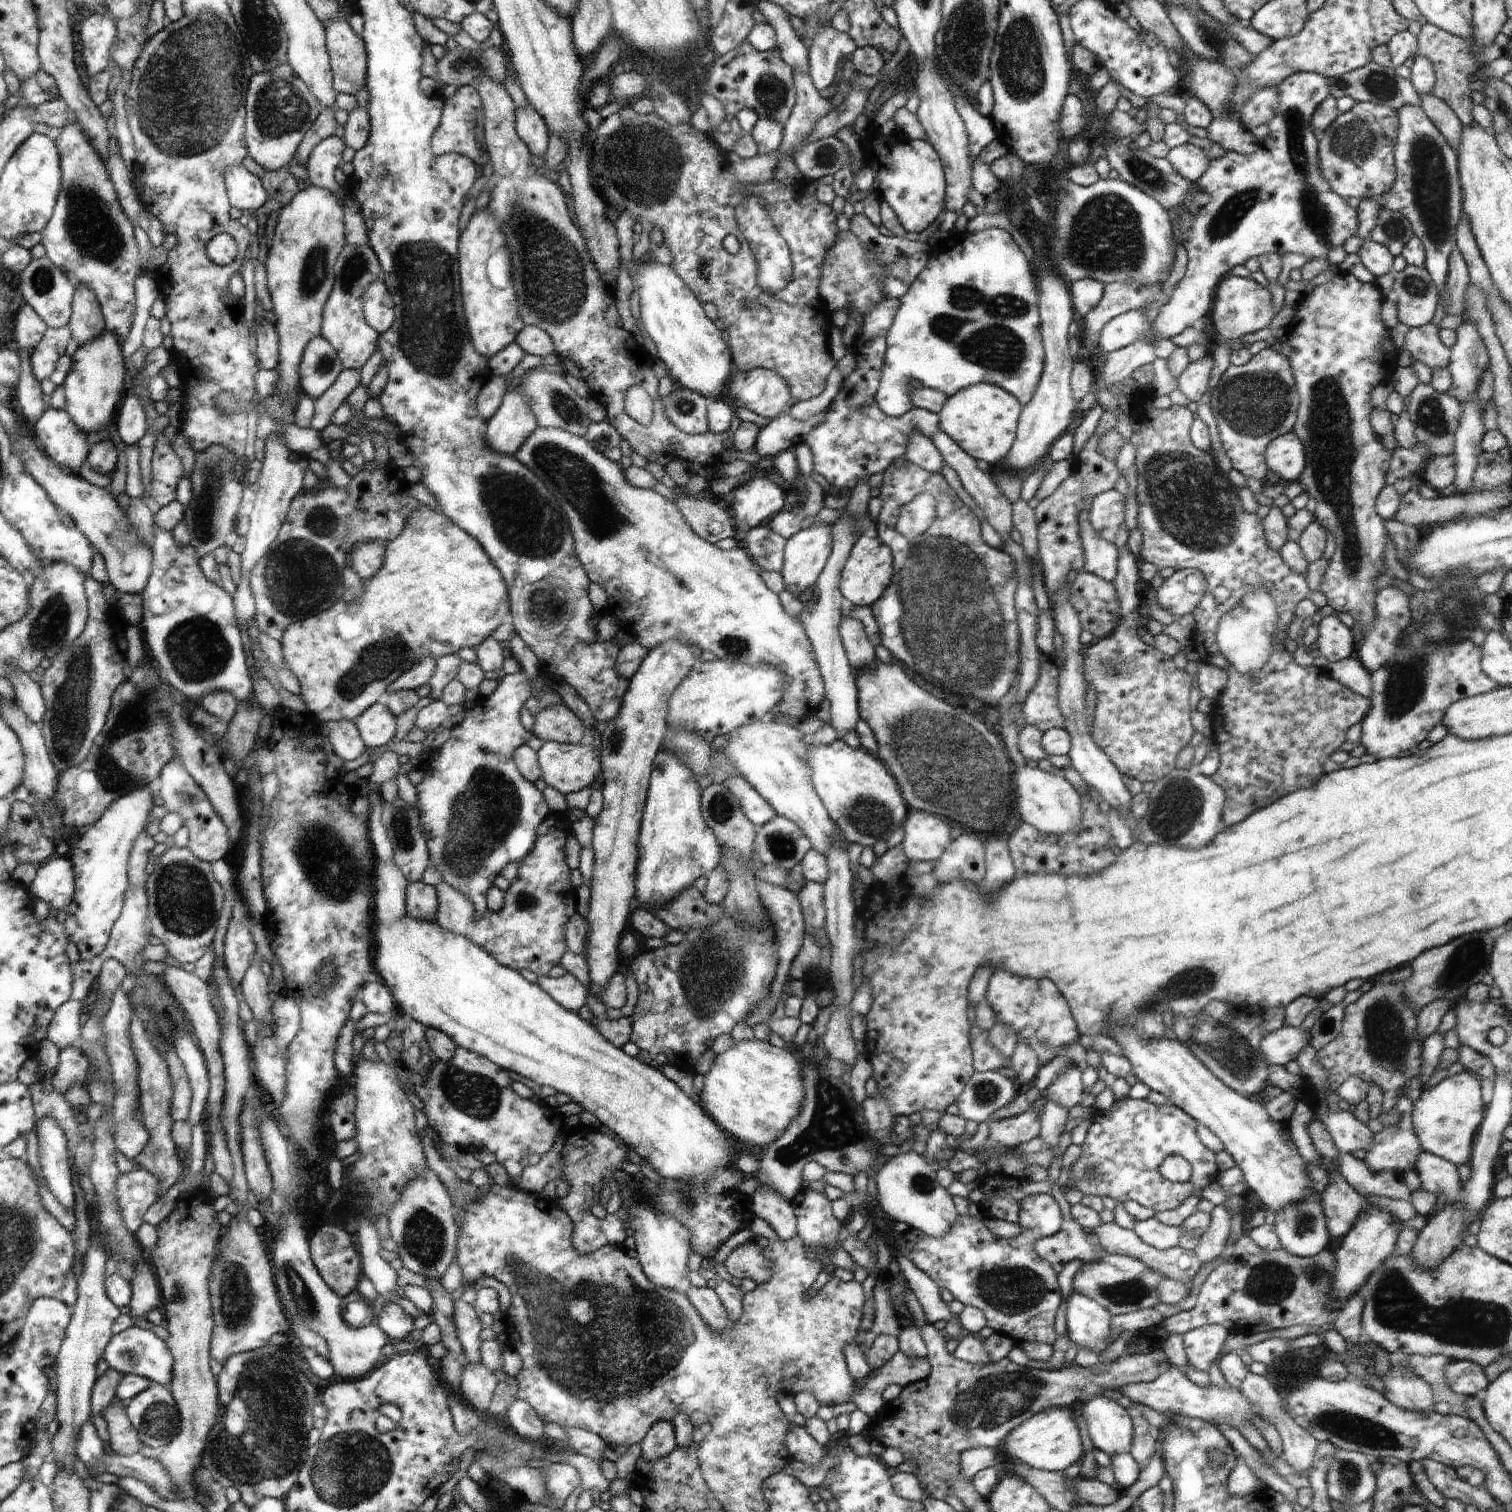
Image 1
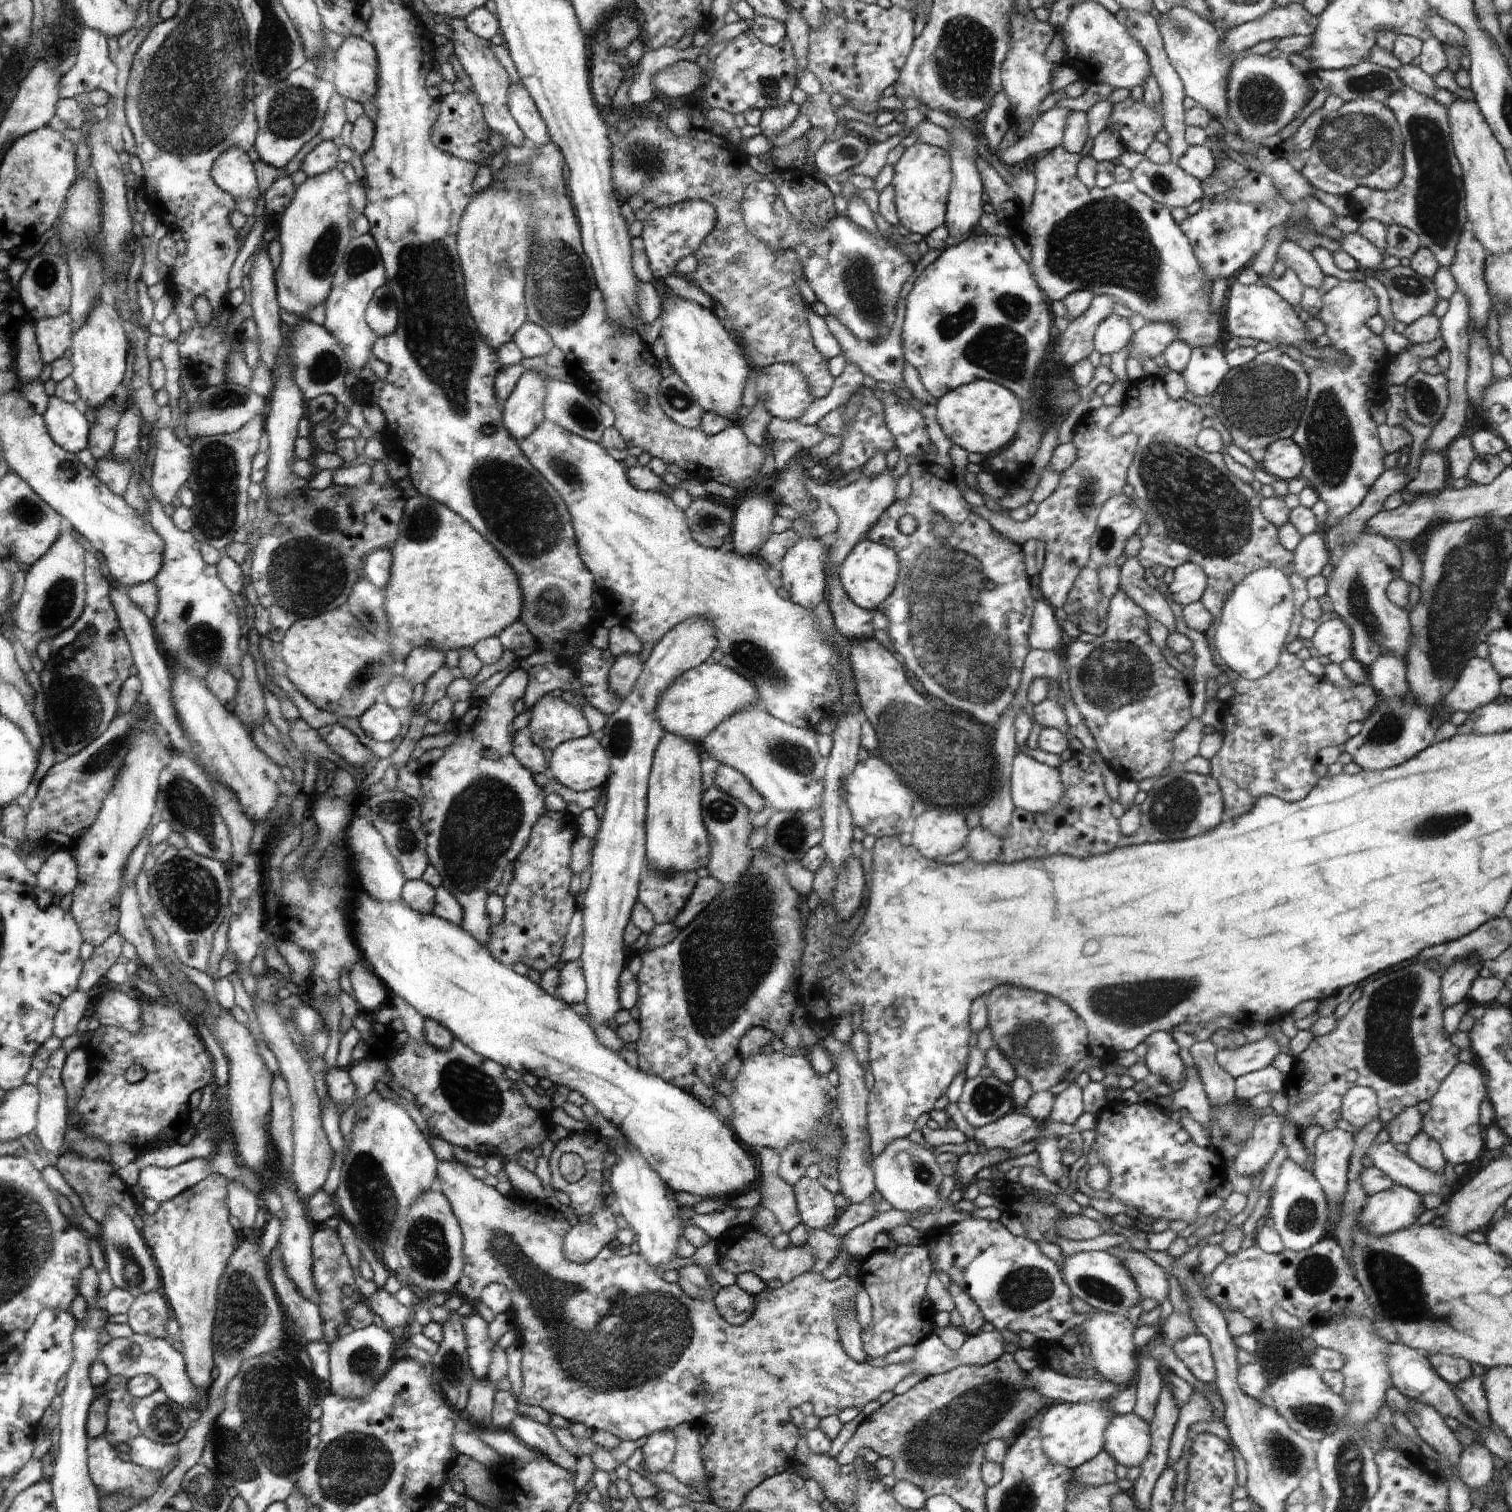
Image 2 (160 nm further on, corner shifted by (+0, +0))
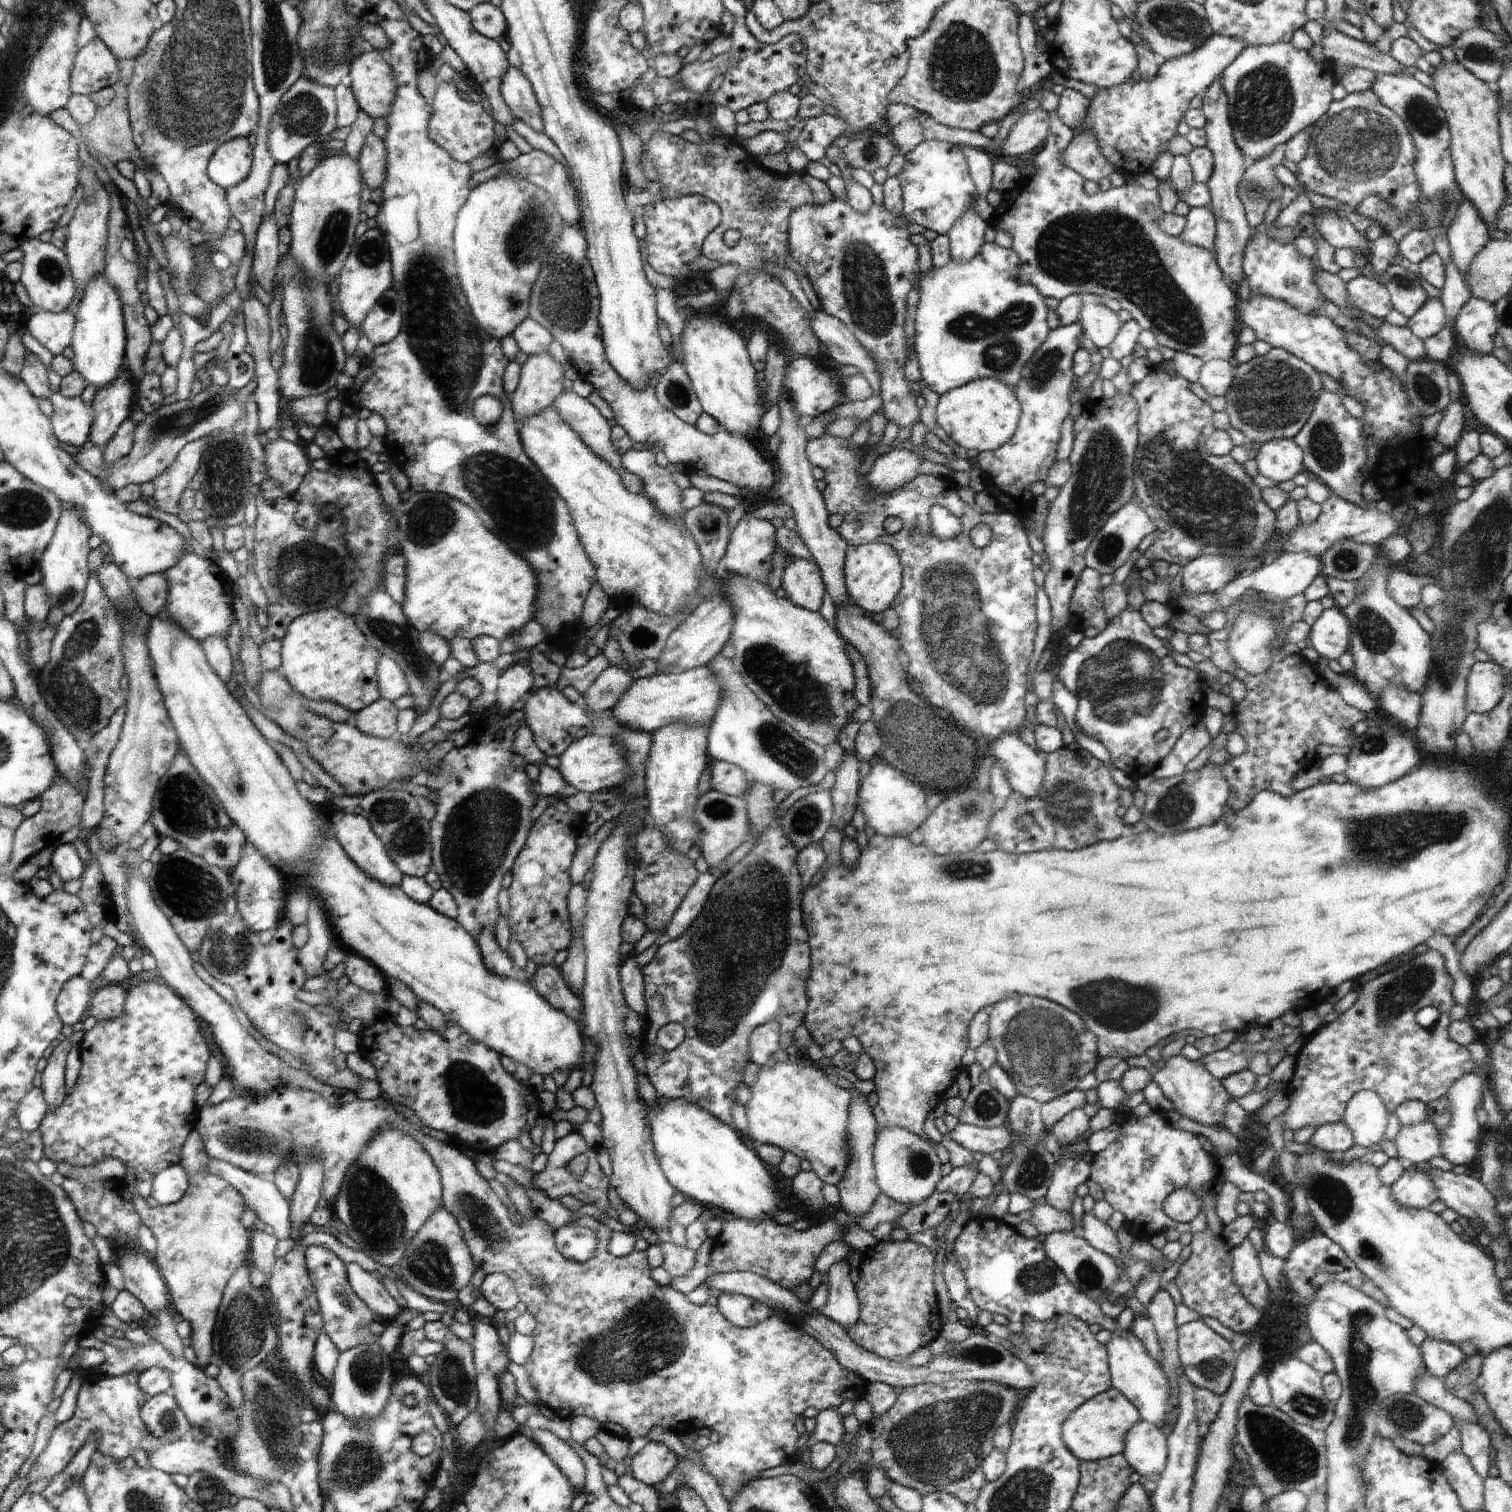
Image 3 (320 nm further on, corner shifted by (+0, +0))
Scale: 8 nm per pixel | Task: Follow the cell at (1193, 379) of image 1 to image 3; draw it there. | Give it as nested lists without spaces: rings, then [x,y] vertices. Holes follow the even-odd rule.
[[[1212,359],[1202,365],[1198,382],[1210,396],[1225,396],[1232,386],[1233,363]]]

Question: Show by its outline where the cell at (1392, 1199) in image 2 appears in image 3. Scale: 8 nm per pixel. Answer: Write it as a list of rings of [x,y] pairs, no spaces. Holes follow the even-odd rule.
[[[1428,1164],[1412,1165],[1391,1184],[1391,1195],[1399,1205],[1428,1209],[1428,1206],[1439,1198],[1433,1178],[1425,1171],[1428,1167]]]

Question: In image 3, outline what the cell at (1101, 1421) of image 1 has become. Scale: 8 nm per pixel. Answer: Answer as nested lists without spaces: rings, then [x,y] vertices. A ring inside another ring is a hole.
[[[1140,1420],[1127,1432],[1123,1455],[1135,1472],[1158,1479],[1168,1460],[1167,1436],[1160,1427]]]

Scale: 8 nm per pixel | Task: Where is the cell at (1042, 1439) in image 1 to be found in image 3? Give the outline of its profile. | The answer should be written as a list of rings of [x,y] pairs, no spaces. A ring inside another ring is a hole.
[[[1114,1387],[1082,1403],[1062,1423],[1063,1441],[1070,1452],[1081,1461],[1097,1461],[1123,1454],[1127,1432],[1142,1420],[1138,1409]]]

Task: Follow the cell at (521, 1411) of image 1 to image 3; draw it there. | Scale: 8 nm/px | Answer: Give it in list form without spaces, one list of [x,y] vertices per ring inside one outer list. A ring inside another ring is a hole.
[[[526,1429],[525,1433],[545,1449],[571,1484],[578,1487],[580,1493],[585,1493],[586,1469],[578,1453],[550,1431]]]

